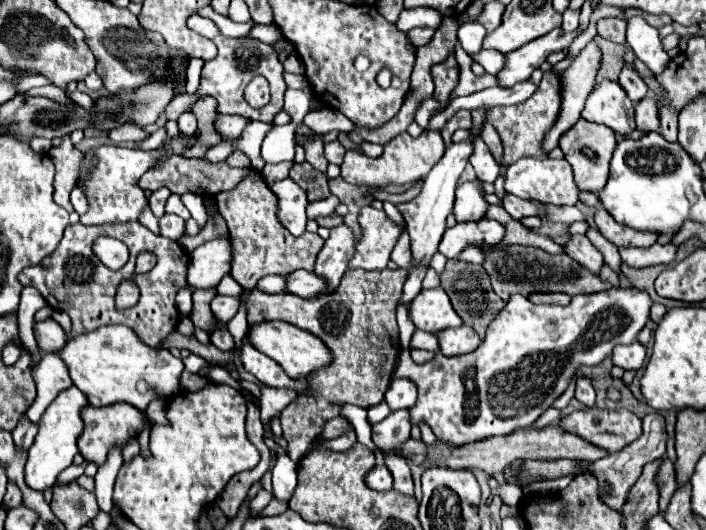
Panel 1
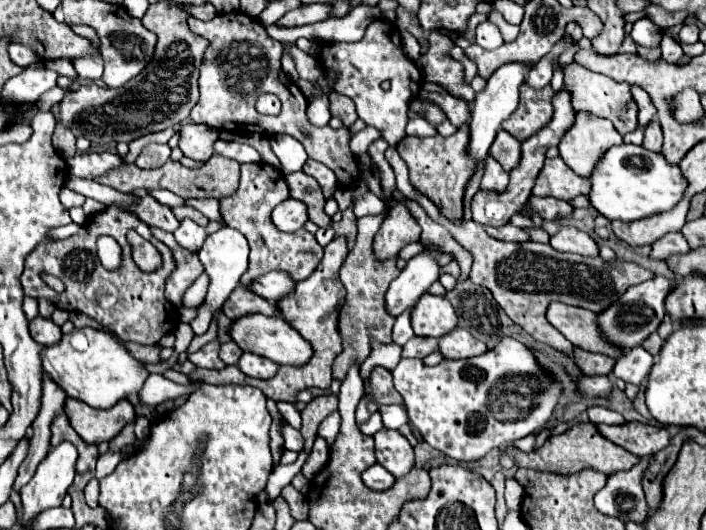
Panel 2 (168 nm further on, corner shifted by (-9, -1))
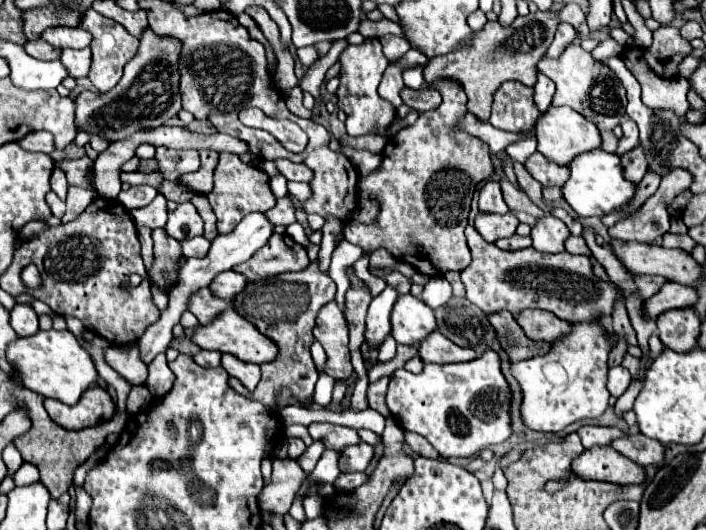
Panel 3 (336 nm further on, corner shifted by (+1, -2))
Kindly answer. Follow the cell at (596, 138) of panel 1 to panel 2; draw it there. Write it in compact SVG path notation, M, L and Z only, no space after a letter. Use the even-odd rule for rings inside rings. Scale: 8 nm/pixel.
M576 113L574 125L562 137L558 151L564 163L580 177L590 177L606 149L622 145L622 135L606 119Z

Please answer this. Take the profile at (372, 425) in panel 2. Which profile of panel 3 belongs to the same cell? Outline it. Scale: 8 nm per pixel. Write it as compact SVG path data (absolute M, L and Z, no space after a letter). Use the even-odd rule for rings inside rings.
M310 424L308 432L310 432L312 440L320 440L326 450L334 450L334 452L342 452L344 448L360 442L358 432L352 428L344 428L344 426Z

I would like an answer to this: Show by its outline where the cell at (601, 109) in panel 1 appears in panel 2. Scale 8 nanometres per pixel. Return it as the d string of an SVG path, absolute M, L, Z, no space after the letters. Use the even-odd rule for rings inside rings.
M570 63L562 69L564 69L564 75L566 75L564 89L568 89L570 95L572 95L574 111L586 111L586 113L592 113L596 117L610 119L620 135L626 135L628 131L634 131L638 127L638 117L636 117L638 109L636 109L636 103L630 95L630 85L618 83L618 81L606 77L606 75L588 71L588 69L584 69L576 63Z

